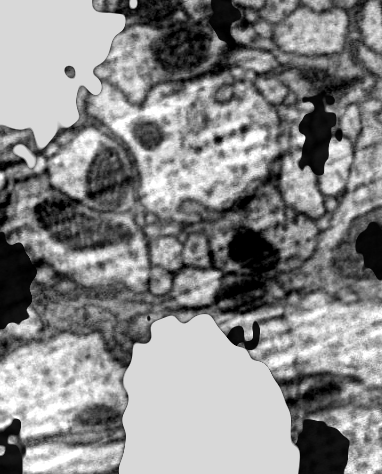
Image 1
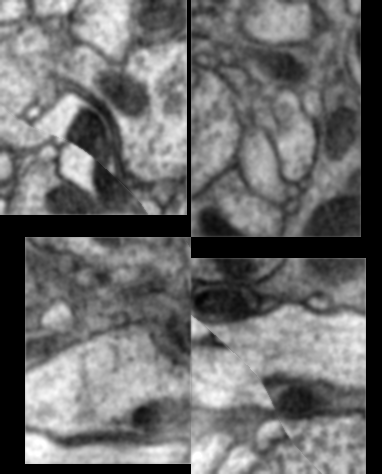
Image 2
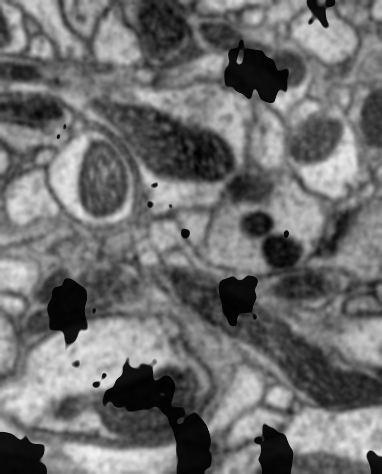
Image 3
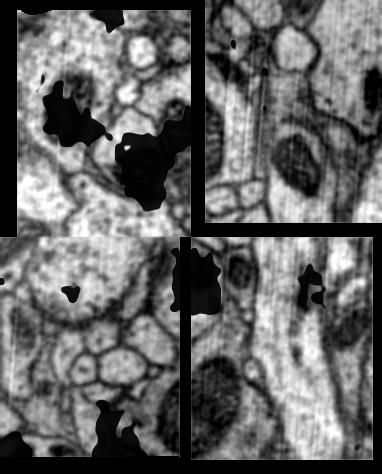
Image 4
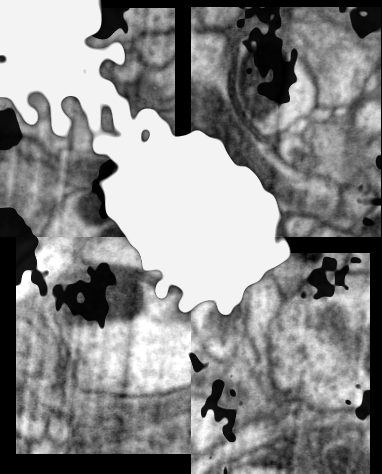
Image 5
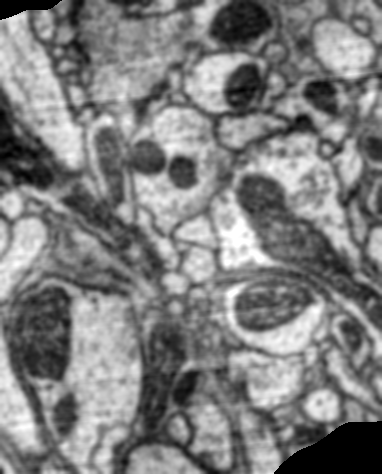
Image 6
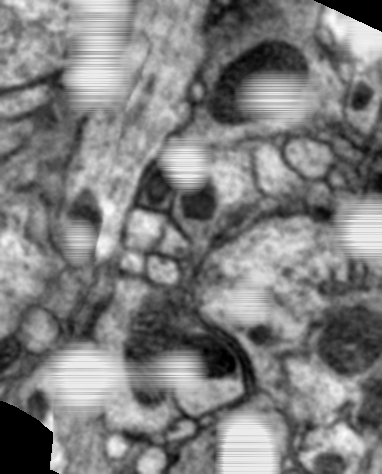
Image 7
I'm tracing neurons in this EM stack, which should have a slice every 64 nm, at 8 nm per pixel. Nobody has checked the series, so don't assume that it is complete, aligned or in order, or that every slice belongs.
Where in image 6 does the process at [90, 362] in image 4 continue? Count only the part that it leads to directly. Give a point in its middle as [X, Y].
[275, 85]

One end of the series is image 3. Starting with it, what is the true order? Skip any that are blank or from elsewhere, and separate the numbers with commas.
3, 6, 5, 2, 1, 7, 4

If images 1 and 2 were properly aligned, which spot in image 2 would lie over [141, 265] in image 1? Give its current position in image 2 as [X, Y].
[180, 267]

